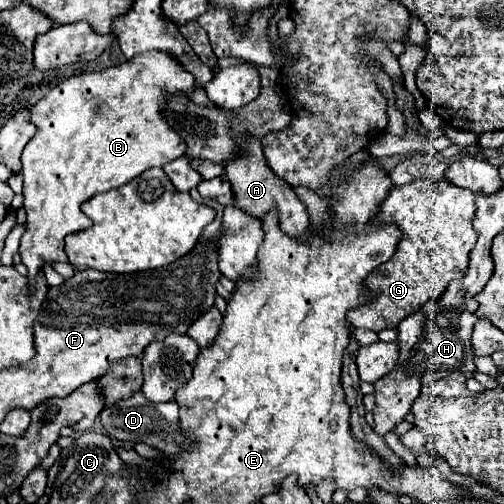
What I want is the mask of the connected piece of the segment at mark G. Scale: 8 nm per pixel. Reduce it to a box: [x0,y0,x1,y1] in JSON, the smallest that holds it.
[347,178,477,332]

